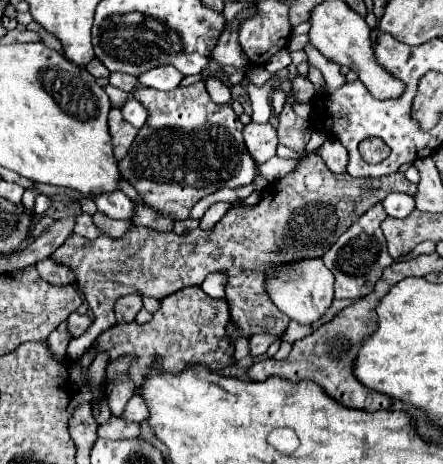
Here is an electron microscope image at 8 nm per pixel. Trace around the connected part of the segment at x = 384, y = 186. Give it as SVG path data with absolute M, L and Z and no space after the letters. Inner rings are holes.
M309 155L303 159L295 171L285 175L283 179L275 181L273 185L263 189L263 197L257 205L253 207L231 207L227 211L227 217L223 217L213 229L203 231L203 229L193 229L189 233L177 235L173 231L163 233L163 231L153 231L149 227L131 227L123 237L111 239L111 237L97 237L95 241L89 241L77 233L73 233L51 257L59 265L65 265L73 271L77 277L75 285L83 291L83 297L93 313L93 325L77 339L71 339L67 347L67 359L77 361L89 347L91 343L109 327L116 324L116 317L113 311L115 301L127 293L139 293L143 297L155 297L163 299L171 293L177 293L183 287L189 285L201 285L203 279L209 273L215 271L227 271L229 273L229 283L227 283L227 301L231 305L231 319L241 327L245 335L251 335L249 319L259 319L263 321L265 317L273 319L273 329L271 333L281 335L287 325L289 317L283 315L269 295L265 295L265 267L267 263L287 263L287 261L297 261L305 257L323 257L325 251L339 239L339 235L349 229L349 225L361 217L373 203L381 203L389 193L401 191L407 195L417 193L417 185L411 183L403 173L393 173L377 179L355 179L351 175L335 175L331 173L323 159L319 155Z

